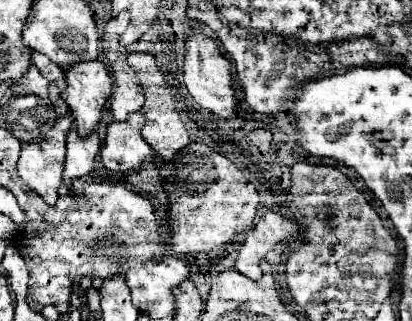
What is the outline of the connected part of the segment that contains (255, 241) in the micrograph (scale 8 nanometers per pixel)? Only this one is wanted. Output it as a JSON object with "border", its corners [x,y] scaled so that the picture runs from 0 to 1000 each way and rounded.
{"border":[[[646,660],[626,679],[626,692],[612,704],[585,760],[573,810],[573,838],[592,860],[607,860],[612,872],[636,866],[631,816],[646,804],[655,779],[675,766],[675,754],[689,754],[718,729],[723,704],[694,679],[684,679],[670,660]]]}

